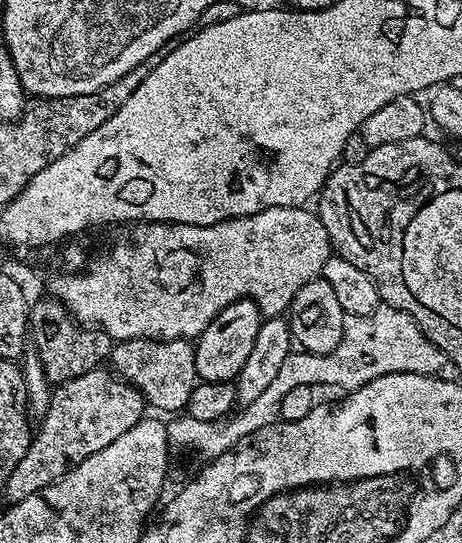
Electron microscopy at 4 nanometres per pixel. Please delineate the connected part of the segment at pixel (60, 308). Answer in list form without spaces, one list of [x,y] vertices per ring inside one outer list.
[[[44,298],[30,306],[29,335],[32,350],[36,351],[39,361],[43,361],[43,373],[49,378],[50,384],[65,383],[88,371],[98,370],[108,360],[109,350],[115,341],[106,331],[86,329],[58,299]]]

